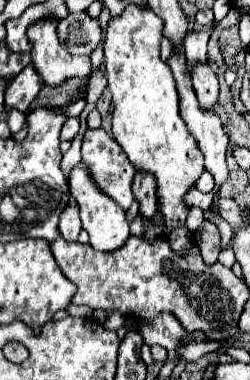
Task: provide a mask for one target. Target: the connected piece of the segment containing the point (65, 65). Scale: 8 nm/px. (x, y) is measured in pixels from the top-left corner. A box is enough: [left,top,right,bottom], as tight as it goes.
[28,18,92,86]

